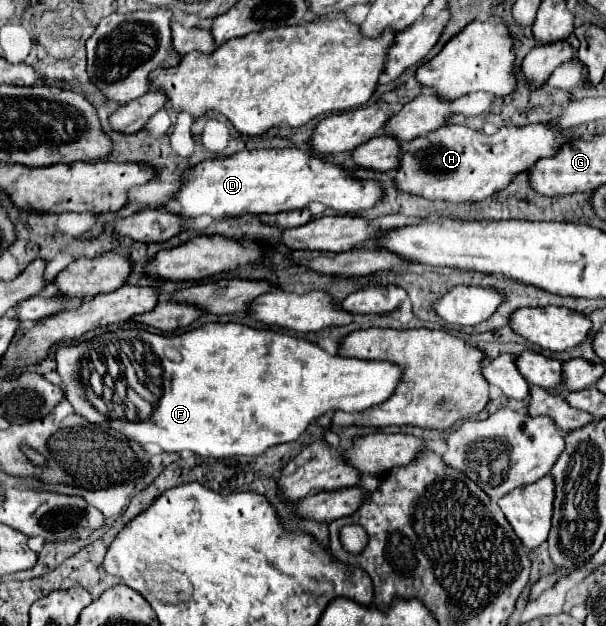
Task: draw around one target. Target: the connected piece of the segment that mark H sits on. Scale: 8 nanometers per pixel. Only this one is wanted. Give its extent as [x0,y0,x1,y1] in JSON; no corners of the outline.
[393,125,561,203]

